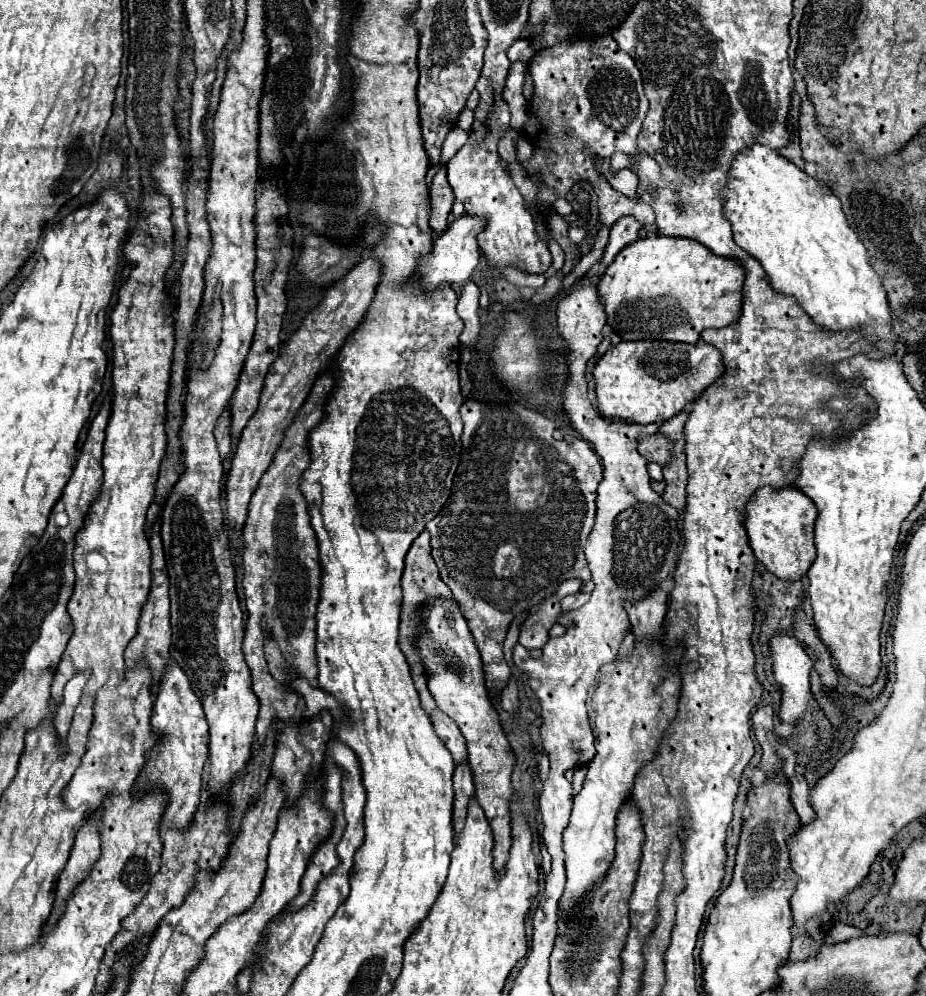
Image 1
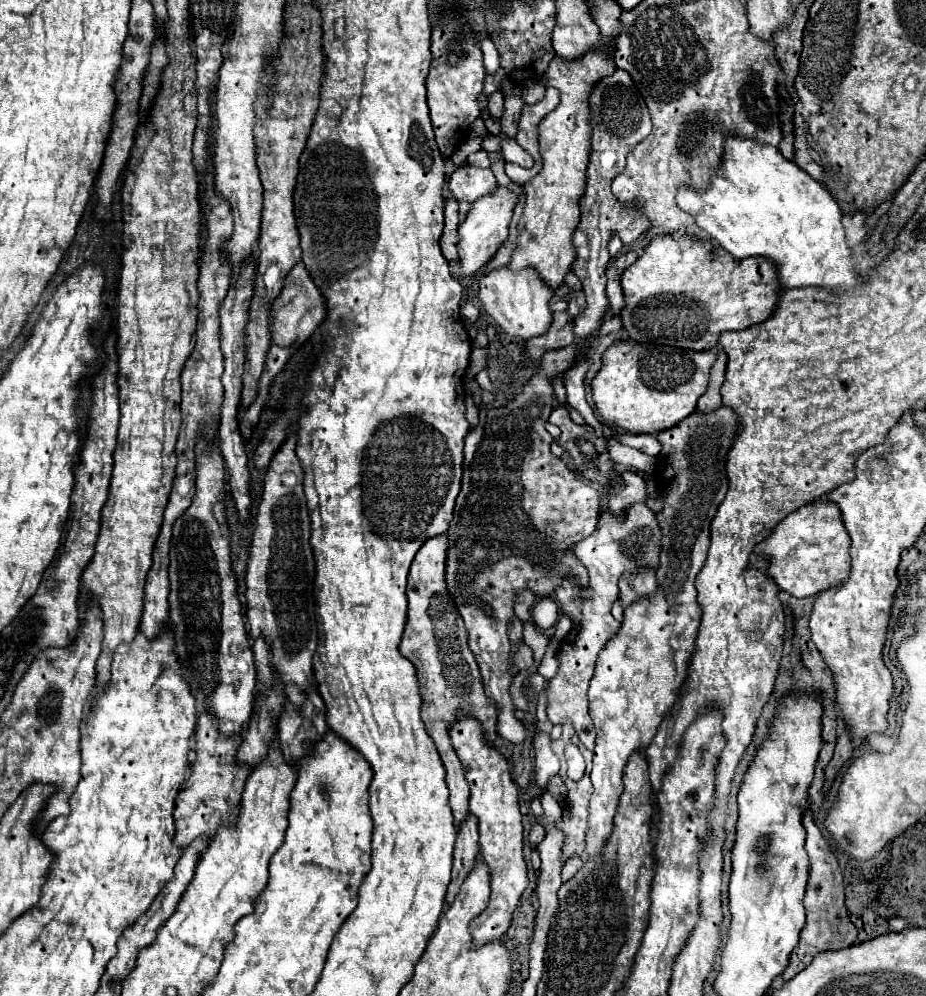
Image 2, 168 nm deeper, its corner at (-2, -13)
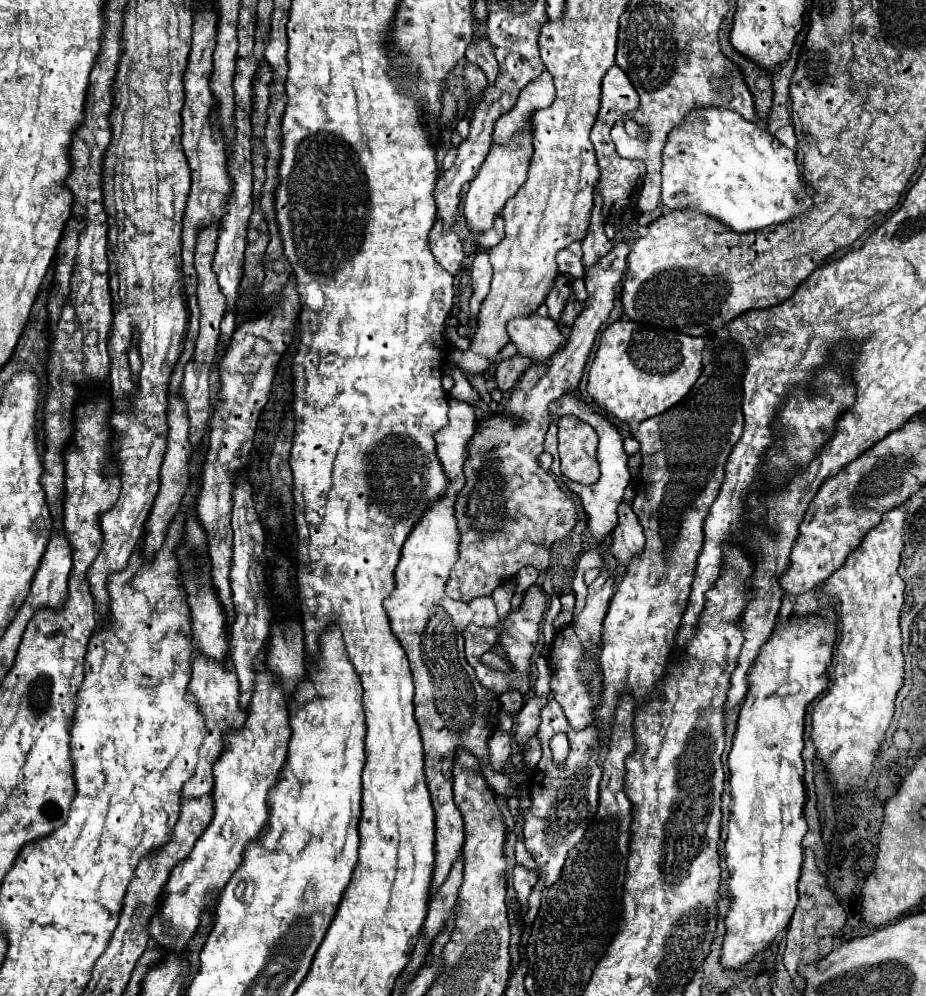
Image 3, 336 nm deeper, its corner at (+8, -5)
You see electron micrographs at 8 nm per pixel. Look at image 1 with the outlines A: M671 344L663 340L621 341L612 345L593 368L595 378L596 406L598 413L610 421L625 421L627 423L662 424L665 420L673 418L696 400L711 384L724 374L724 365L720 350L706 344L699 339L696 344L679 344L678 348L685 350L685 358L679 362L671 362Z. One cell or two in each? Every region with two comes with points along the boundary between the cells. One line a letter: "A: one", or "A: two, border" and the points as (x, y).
A: one

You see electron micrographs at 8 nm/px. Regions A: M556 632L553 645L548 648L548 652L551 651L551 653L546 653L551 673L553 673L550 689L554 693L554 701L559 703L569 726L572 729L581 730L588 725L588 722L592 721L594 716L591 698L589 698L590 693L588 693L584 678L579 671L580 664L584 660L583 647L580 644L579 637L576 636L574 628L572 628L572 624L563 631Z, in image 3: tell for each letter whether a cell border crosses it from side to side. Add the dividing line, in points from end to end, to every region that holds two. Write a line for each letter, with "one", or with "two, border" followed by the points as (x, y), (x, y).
A: one

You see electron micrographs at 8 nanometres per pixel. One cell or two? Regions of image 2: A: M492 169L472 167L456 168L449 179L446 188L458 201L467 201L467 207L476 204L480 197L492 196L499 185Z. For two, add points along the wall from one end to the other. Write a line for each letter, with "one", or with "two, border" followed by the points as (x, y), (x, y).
A: one

